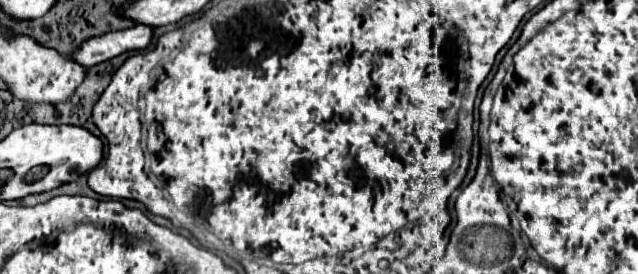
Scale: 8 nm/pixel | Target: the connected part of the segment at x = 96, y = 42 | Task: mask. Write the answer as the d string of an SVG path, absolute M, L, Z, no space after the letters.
M135 24L133 28L127 28L127 30L91 38L91 42L83 42L83 46L79 46L79 50L71 52L71 58L83 62L83 66L89 68L89 66L105 62L109 58L115 58L123 52L145 50L151 44L153 30L155 30L153 26Z

